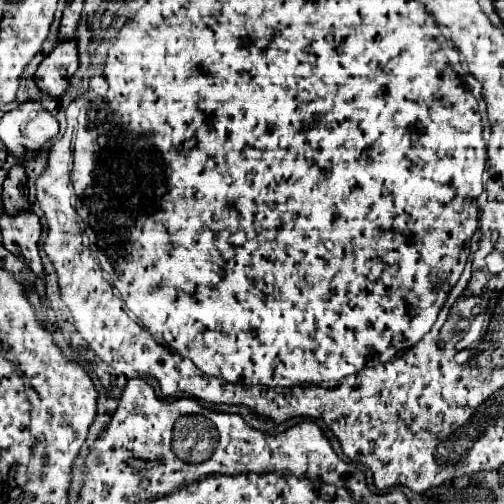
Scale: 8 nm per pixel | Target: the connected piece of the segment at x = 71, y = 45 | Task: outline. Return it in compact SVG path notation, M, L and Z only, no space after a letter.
M62 42L58 44L38 66L34 82L40 88L40 92L52 96L52 98L62 98L68 88L74 72L78 70L78 52L76 52L76 42Z

